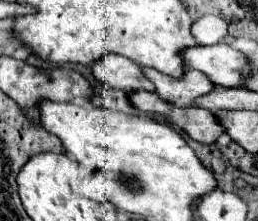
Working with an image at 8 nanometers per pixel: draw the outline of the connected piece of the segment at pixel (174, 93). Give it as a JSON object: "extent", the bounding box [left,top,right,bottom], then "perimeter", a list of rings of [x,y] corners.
{"extent":[143,69,215,107],"perimeter":[[[143,69],[143,73],[157,87],[157,95],[175,107],[191,107],[197,97],[211,93],[215,87],[205,73],[195,69],[189,69],[181,79],[167,77],[155,69]]]}

